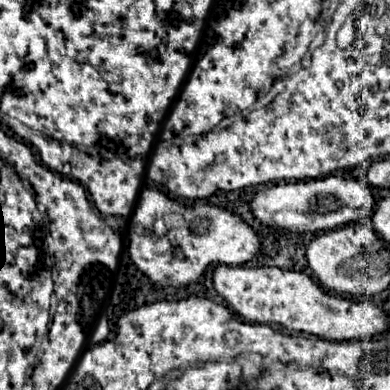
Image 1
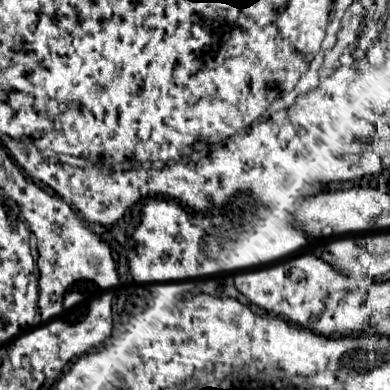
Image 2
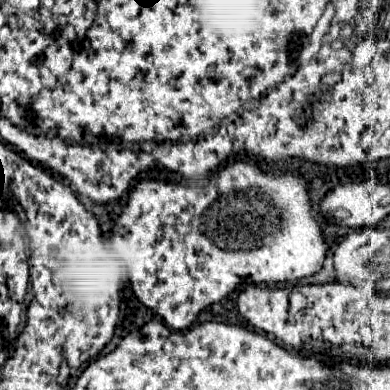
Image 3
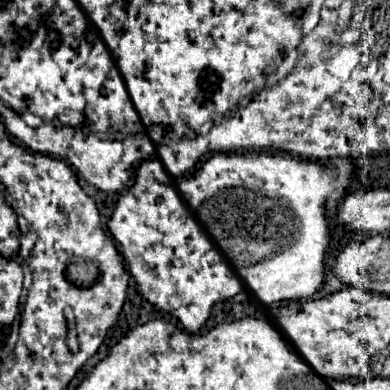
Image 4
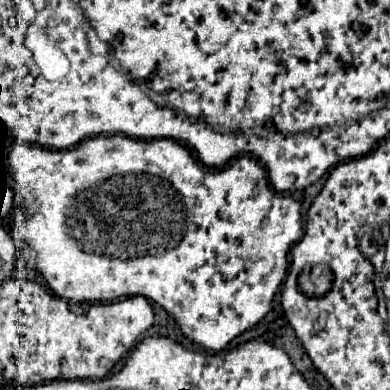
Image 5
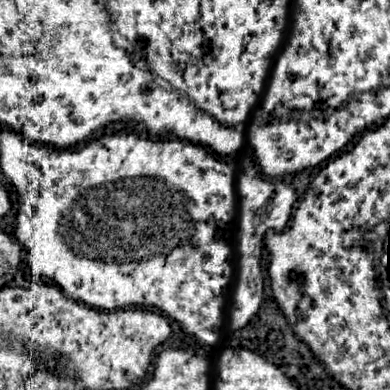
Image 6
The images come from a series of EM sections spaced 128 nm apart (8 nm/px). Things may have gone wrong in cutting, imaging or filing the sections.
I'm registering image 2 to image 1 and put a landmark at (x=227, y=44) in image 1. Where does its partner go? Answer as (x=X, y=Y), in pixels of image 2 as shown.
(x=237, y=62)

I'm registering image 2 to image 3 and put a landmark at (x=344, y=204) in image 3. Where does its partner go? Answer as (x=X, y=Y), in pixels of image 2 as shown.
(x=354, y=214)

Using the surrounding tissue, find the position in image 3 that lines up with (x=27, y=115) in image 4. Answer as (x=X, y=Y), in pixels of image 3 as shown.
(x=20, y=121)

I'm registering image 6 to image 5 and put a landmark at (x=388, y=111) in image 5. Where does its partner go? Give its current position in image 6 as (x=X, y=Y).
(x=373, y=107)

